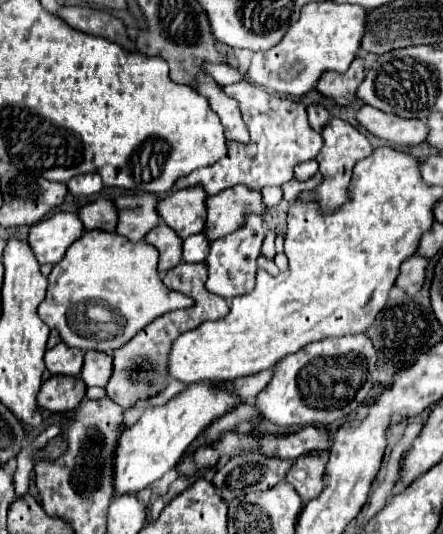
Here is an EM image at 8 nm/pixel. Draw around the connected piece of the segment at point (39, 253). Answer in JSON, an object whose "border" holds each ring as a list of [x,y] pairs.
{"border":[[[58,212],[30,228],[28,246],[40,264],[56,264],[82,232],[84,226],[76,214]]]}

